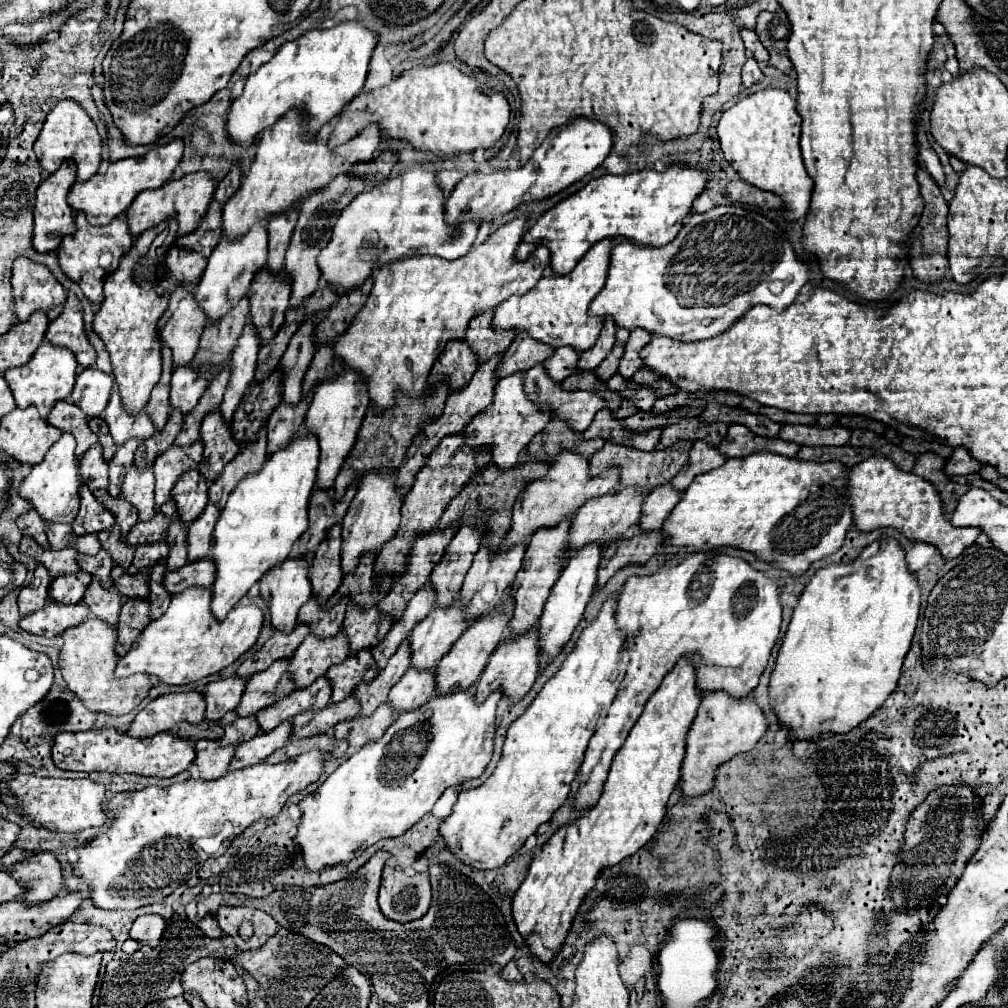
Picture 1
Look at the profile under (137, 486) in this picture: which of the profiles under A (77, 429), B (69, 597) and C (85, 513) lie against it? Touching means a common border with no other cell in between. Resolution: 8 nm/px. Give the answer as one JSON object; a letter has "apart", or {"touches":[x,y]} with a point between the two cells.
{"A":"apart","B":"apart","C":"apart"}

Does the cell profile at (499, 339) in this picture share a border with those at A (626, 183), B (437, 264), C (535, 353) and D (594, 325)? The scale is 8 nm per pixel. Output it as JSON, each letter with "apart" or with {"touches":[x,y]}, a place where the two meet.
{"A":"apart","B":{"touches":[473,318]},"C":{"touches":[510,344]},"D":{"touches":[496,329]}}

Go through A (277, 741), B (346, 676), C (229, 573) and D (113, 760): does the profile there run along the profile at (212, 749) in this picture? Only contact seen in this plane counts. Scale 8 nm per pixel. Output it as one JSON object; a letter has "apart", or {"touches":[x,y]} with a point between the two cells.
{"A":{"touches":[232,759]},"B":"apart","C":"apart","D":{"touches":[193,755]}}

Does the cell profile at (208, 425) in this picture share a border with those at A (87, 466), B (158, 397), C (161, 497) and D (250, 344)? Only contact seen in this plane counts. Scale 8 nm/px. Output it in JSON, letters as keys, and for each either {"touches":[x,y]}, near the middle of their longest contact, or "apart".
{"A":"apart","B":"apart","C":{"touches":[202,452]},"D":{"touches":[222,417]}}

